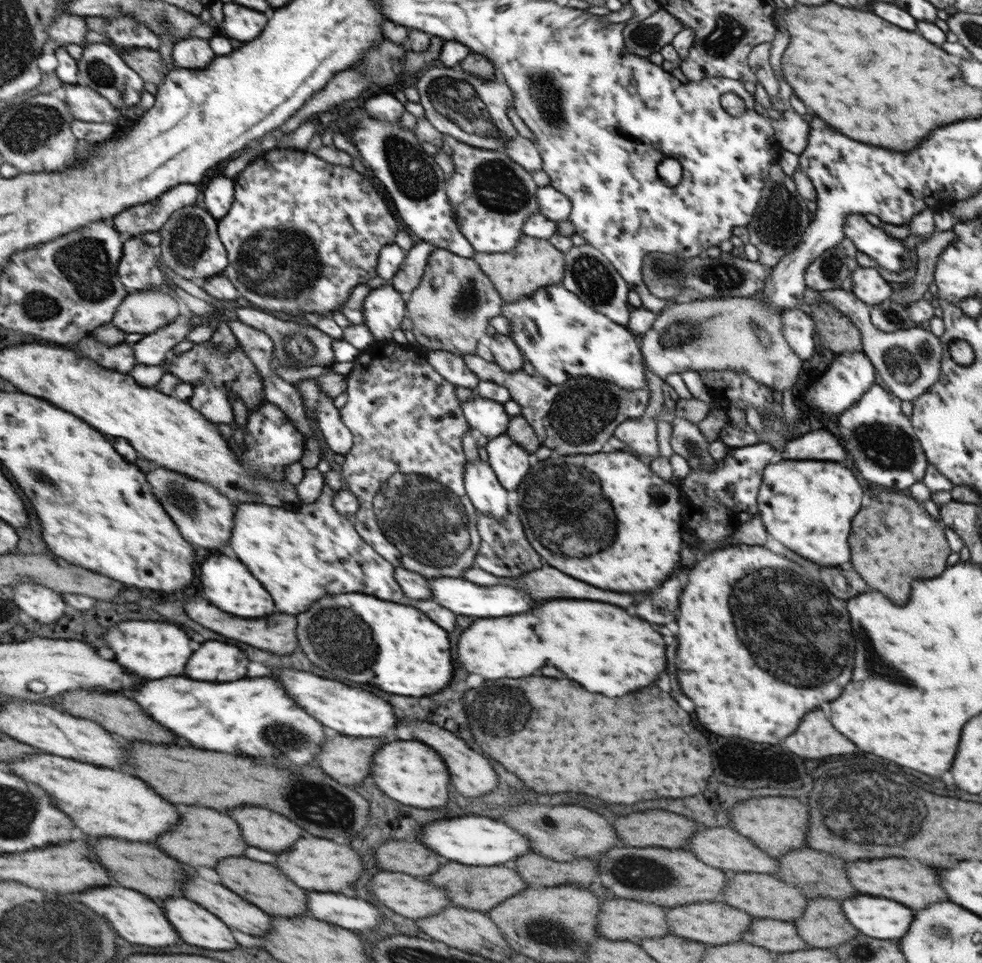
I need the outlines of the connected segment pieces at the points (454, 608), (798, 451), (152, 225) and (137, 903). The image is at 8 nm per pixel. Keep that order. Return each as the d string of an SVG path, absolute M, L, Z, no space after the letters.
M440 576L427 580L431 599L442 608L450 610L453 614L459 614L459 616L473 616L473 618L497 616L499 618L499 616L511 616L511 614L525 612L533 606L533 602L523 594L523 590L513 590L509 586L479 586L465 580L462 576Z
M804 429L801 433L789 439L787 446L778 453L775 459L799 460L817 458L817 460L839 462L839 460L845 458L845 450L841 448L839 442L841 442L841 440L839 440L836 434L831 434L831 432L827 432L827 430L815 430L815 432L811 432L811 430Z
M195 183L177 184L158 200L125 208L112 223L127 238L145 232L160 232L174 212L195 204L202 189Z
M91 888L87 892L79 894L79 900L87 906L93 908L97 914L107 916L111 928L115 928L123 938L127 938L133 944L145 944L145 946L171 946L177 944L179 934L171 926L171 922L165 918L161 906L147 896L127 890L127 888Z

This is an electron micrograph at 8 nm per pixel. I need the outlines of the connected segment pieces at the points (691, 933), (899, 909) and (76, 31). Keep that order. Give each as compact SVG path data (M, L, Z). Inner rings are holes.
M697 902L697 904L679 906L679 908L667 908L665 916L669 916L669 924L673 924L673 934L677 934L677 928L679 928L677 936L685 936L689 940L697 940L703 944L735 942L751 922L751 918L745 912L719 902Z
M859 894L843 899L841 908L845 908L845 916L849 916L849 922L857 928L857 932L879 940L903 936L911 922L909 908L885 898Z
M69 13L59 14L55 22L48 28L51 38L59 44L85 44L89 27L84 16L69 15Z

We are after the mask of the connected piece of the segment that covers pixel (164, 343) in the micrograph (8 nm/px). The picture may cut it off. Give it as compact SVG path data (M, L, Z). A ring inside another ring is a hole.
M181 315L175 322L167 324L157 332L143 335L133 344L137 364L159 366L169 358L171 351L179 342L186 340L187 334L195 326L191 324L191 316Z

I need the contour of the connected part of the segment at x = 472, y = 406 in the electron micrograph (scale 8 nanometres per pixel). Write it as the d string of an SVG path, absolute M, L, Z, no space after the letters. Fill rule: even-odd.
M476 395L461 404L466 420L478 434L490 439L508 430L510 417L503 411L501 403Z

